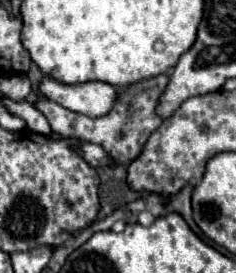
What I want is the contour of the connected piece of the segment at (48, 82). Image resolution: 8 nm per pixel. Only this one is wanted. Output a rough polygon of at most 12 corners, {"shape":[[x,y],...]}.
{"shape":[[43,76],[39,90],[91,118],[107,114],[115,88],[105,82],[63,84]]}

